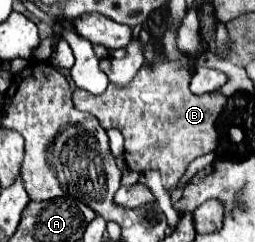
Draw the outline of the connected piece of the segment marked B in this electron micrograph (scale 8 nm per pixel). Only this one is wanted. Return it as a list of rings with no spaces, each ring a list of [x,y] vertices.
[[[176,27],[166,29],[160,41],[160,53],[164,59],[154,65],[144,65],[126,87],[110,83],[102,95],[92,95],[84,89],[76,89],[72,95],[78,111],[92,113],[104,129],[114,127],[124,135],[126,165],[136,173],[144,173],[148,169],[160,171],[164,189],[178,183],[190,161],[218,147],[220,135],[216,119],[226,105],[226,97],[222,93],[194,95],[188,89],[198,57],[180,51],[176,45],[176,33]]]

